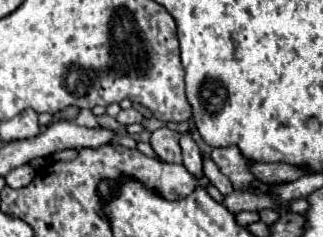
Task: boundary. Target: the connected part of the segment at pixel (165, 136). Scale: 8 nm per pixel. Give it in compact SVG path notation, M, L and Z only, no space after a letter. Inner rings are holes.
M163 126L163 128L157 128L153 134L151 134L151 140L149 140L151 148L155 150L155 154L163 160L163 162L175 162L179 164L181 162L181 148L179 148L179 132Z

